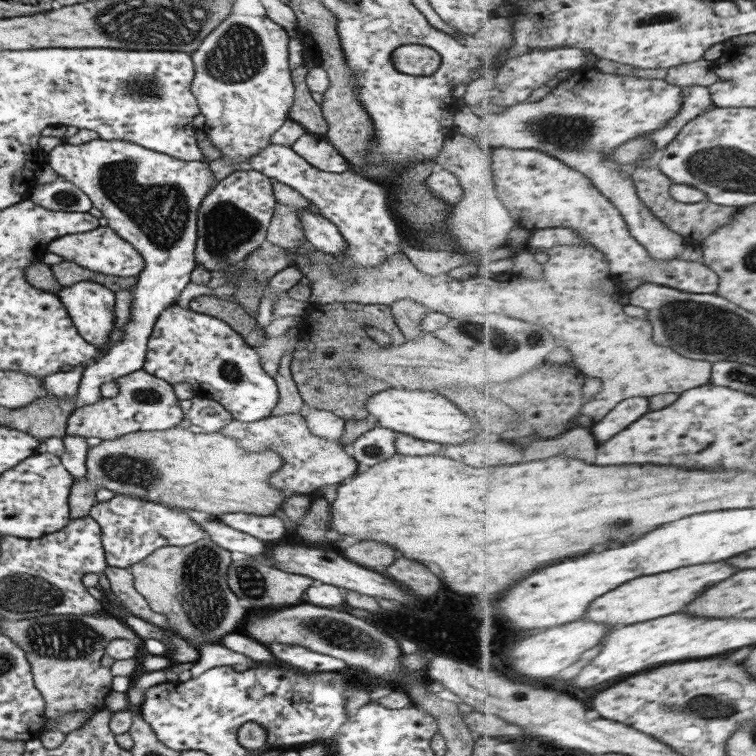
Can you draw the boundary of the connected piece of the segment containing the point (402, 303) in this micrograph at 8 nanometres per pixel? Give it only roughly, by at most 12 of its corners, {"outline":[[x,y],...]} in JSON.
{"outline":[[409,299],[392,302],[392,317],[405,339],[423,335],[427,310]]}

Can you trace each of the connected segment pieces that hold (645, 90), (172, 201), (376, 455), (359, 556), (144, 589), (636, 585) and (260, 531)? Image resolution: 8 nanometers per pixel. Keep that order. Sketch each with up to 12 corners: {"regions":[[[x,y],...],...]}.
{"regions":[[[579,67],[535,102],[459,109],[483,148],[539,150],[615,204],[661,261],[687,249],[611,159],[683,88]],[[122,141],[45,154],[143,259],[76,407],[139,370],[190,282],[207,162]],[[375,426],[347,451],[366,468],[393,456],[395,433]],[[357,542],[343,556],[377,574],[399,552],[379,542]],[[204,536],[127,568],[149,608],[195,646],[248,611],[230,553]],[[689,566],[637,578],[583,618],[627,627],[681,612],[737,570]],[[229,514],[218,522],[257,540],[285,532],[275,515]]]}

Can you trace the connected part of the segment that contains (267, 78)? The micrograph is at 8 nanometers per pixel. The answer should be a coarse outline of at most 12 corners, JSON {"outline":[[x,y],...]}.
{"outline":[[229,14],[189,56],[201,130],[238,170],[288,119],[288,37]]}

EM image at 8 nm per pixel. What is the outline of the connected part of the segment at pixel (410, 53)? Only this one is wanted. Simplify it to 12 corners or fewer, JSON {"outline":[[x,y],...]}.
{"outline":[[422,45],[399,46],[390,56],[403,75],[429,76],[439,54]]}

